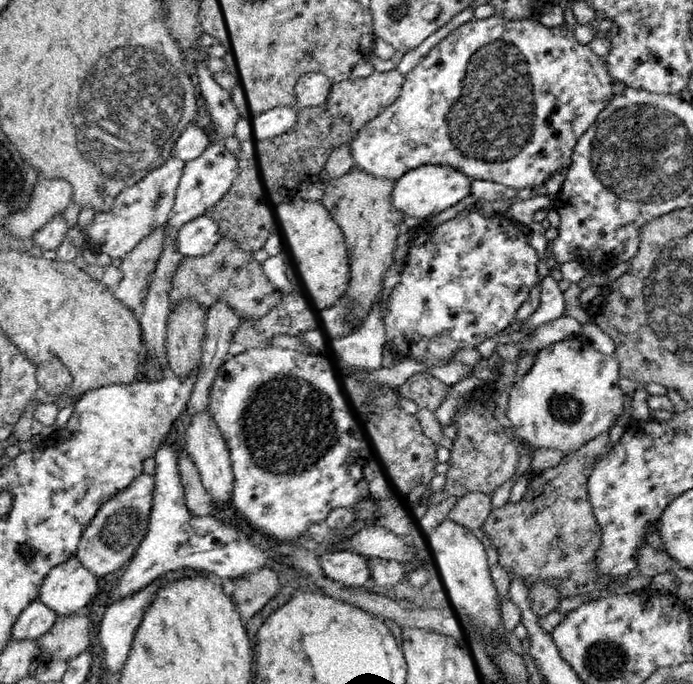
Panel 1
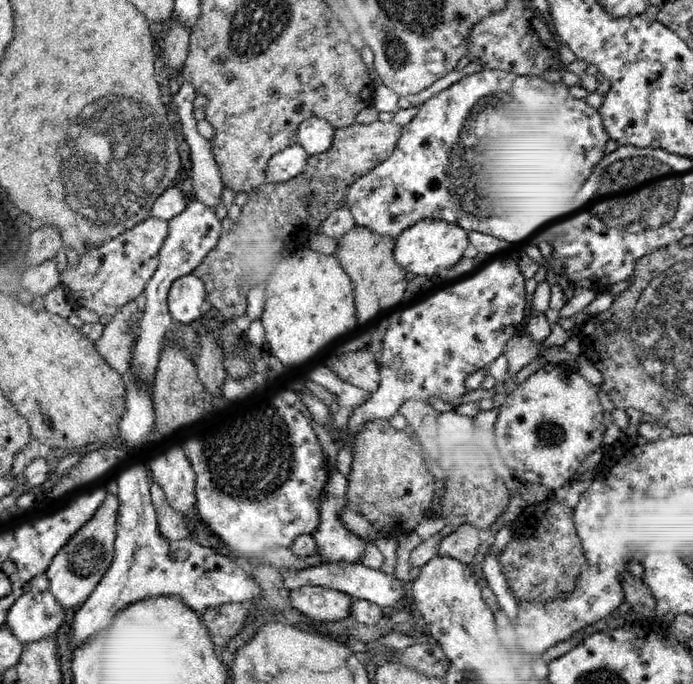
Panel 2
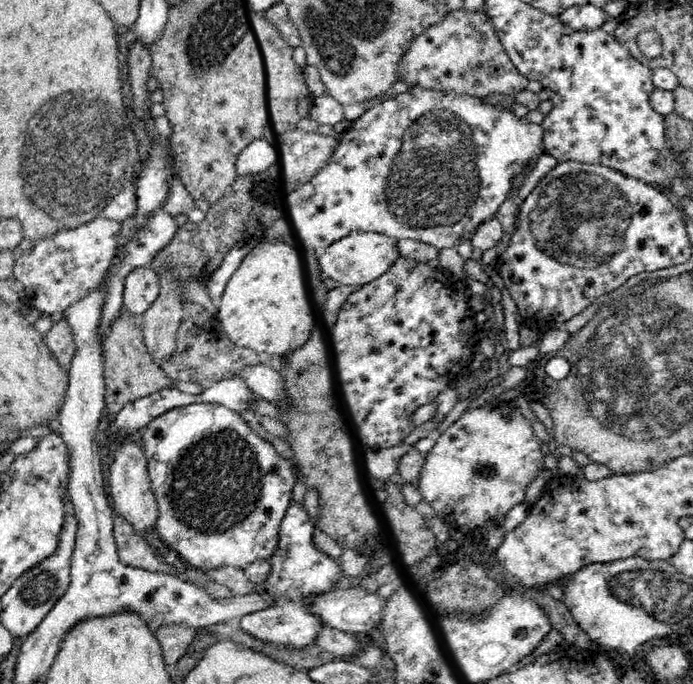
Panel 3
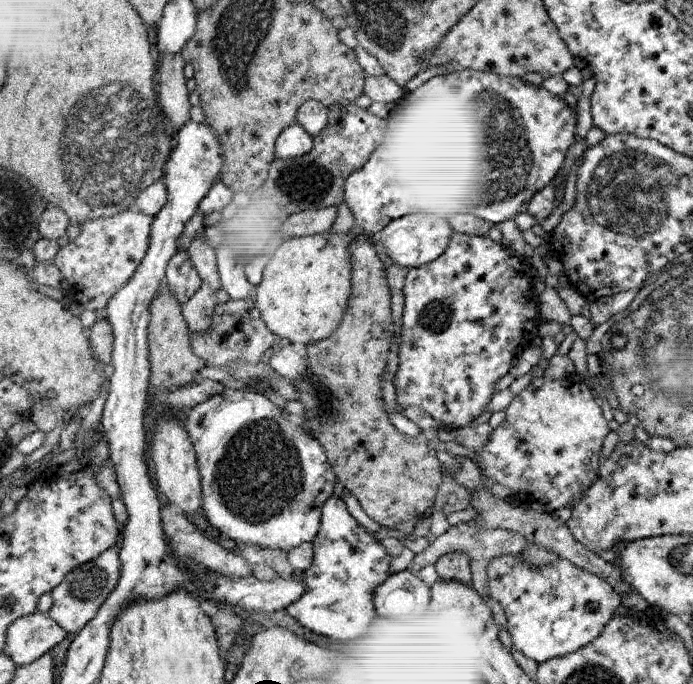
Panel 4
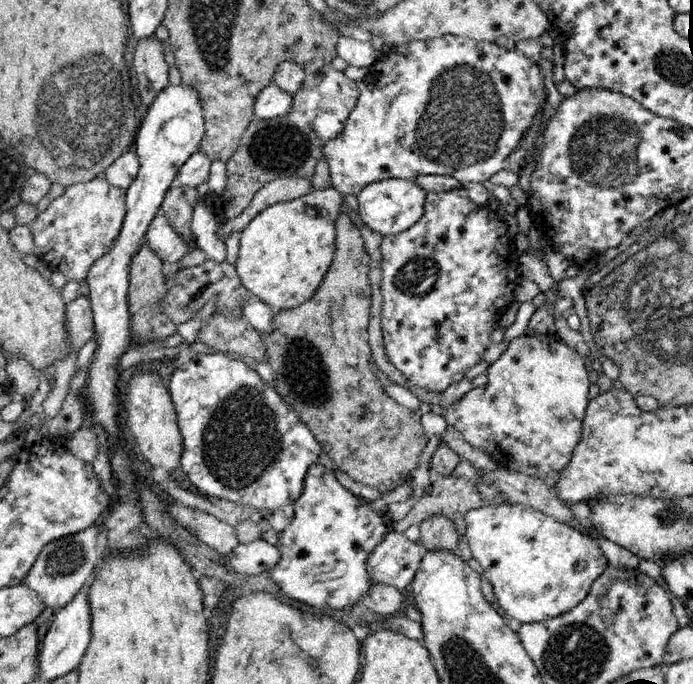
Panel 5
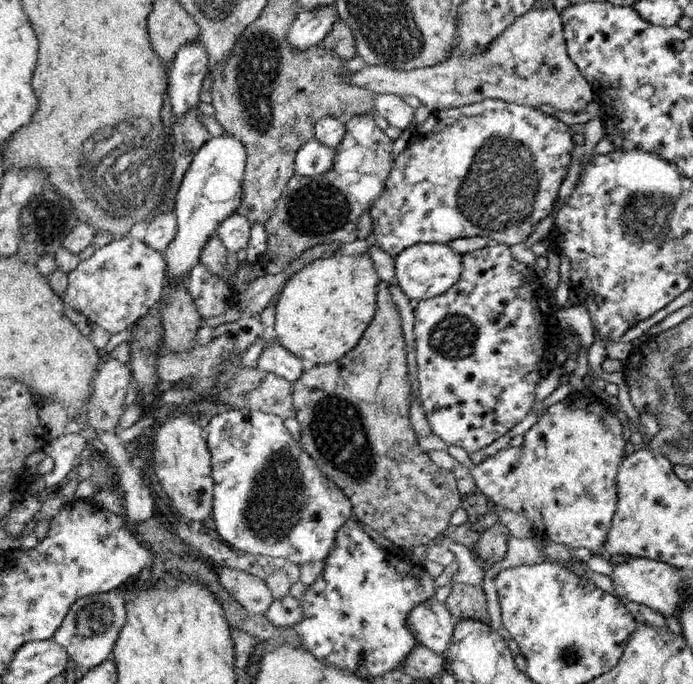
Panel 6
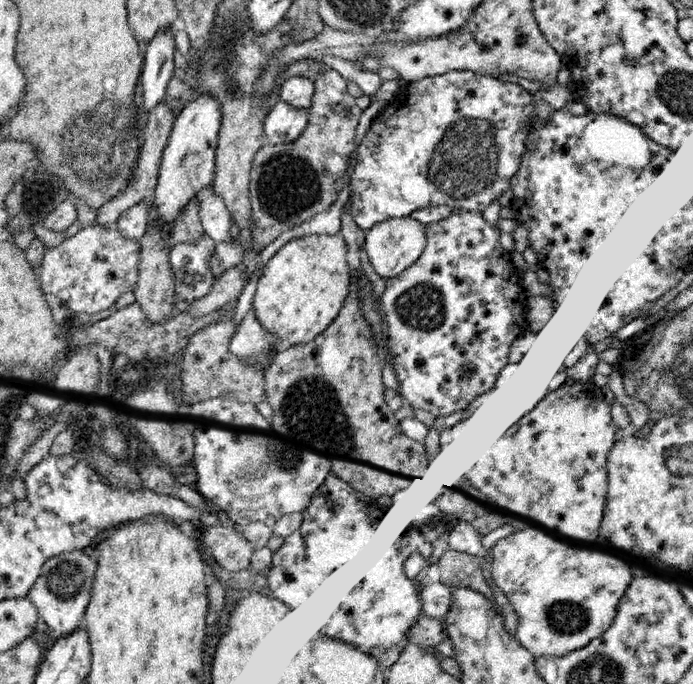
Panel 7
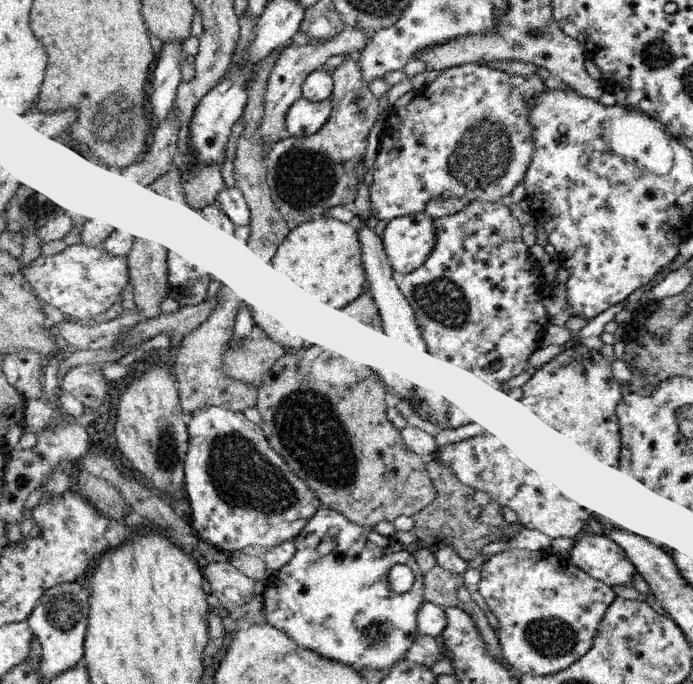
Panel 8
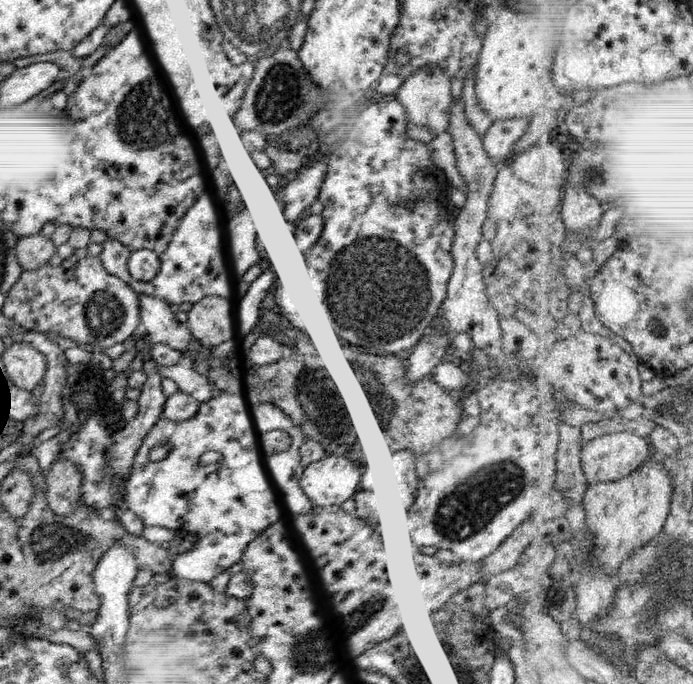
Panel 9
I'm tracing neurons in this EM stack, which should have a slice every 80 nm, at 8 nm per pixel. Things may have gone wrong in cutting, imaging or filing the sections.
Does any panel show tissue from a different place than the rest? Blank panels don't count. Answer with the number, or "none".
9

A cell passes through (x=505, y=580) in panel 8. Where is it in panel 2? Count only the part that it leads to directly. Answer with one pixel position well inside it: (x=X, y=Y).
(x=639, y=490)

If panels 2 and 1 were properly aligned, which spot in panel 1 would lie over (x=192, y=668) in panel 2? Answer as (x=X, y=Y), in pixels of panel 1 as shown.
(x=216, y=635)

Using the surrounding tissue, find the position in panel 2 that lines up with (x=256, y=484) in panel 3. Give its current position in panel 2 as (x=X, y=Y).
(x=286, y=450)

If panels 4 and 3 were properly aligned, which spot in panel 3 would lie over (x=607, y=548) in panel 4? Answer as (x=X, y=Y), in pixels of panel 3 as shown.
(x=539, y=575)

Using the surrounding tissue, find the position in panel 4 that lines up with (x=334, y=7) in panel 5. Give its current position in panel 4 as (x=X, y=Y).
(x=361, y=42)

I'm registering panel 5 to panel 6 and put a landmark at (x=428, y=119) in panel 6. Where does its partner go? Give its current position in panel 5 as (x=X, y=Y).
(x=385, y=57)

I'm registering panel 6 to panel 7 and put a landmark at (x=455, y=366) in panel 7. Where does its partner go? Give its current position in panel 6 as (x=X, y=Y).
(x=486, y=397)

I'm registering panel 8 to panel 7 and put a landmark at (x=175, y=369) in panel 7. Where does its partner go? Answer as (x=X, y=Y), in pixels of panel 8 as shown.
(x=173, y=373)

